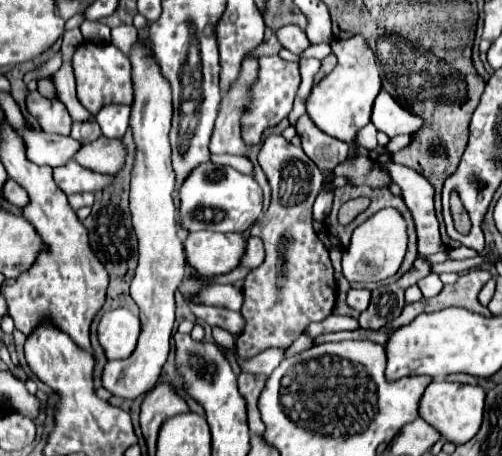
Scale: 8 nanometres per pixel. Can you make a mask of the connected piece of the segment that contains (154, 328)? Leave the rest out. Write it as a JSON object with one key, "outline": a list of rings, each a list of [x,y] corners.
{"outline":[[[146,40],[146,48],[138,42],[132,48],[132,82],[134,82],[134,104],[130,126],[136,140],[136,164],[132,170],[130,182],[130,212],[132,226],[138,238],[138,268],[130,284],[130,294],[140,308],[142,332],[136,350],[124,360],[110,360],[102,374],[102,384],[114,396],[136,400],[138,396],[148,394],[162,372],[162,366],[170,354],[170,336],[174,326],[174,292],[184,280],[184,250],[178,238],[178,226],[174,222],[174,170],[170,164],[170,122],[172,122],[172,92],[168,82],[162,78],[160,68],[154,56],[146,58],[146,52],[152,50]]]}

